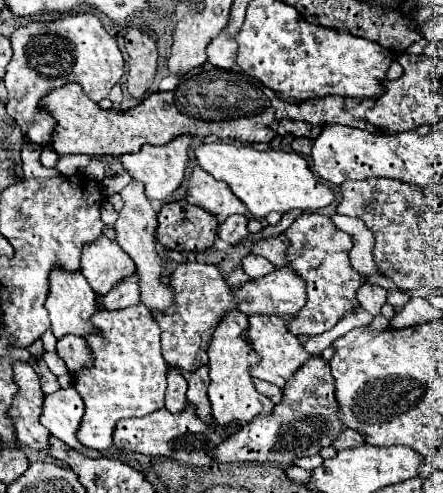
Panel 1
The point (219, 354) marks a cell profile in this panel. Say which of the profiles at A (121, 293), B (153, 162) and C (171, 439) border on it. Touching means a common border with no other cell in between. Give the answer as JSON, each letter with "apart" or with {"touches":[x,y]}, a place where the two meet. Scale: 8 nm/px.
{"A":"apart","B":"apart","C":{"touches":[219,430]}}

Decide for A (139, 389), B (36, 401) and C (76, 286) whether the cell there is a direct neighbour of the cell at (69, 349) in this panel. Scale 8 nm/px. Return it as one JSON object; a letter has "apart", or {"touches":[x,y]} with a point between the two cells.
{"A":{"touches":[91,354]},"B":"apart","C":{"touches":[71,333]}}

